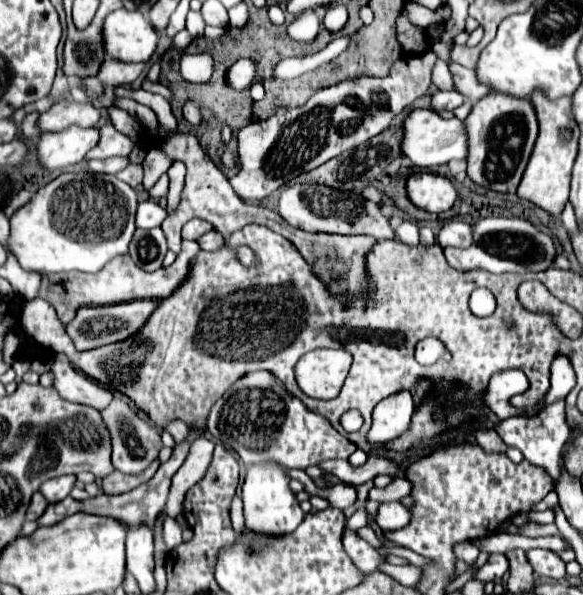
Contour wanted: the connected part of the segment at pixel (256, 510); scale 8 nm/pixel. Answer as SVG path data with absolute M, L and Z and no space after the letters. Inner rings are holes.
M266 463L262 467L252 465L246 473L246 481L242 485L242 499L244 499L244 519L246 529L260 535L272 535L280 537L284 533L296 531L296 527L304 519L304 511L300 509L300 503L296 501L296 495L288 487L290 477L284 473L280 465Z

